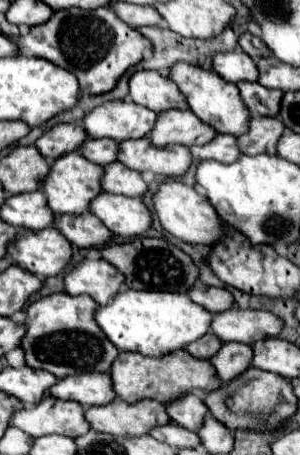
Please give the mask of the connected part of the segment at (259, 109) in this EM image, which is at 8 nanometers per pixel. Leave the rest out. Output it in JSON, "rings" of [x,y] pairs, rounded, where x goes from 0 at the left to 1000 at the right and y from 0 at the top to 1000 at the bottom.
{"rings":[[[800,180],[793,193],[840,255],[927,255],[947,202],[880,193],[860,180]]]}

